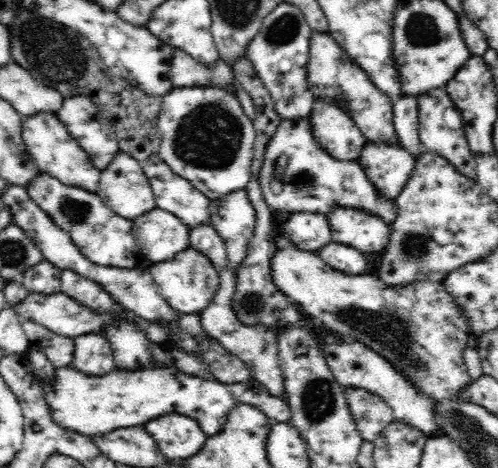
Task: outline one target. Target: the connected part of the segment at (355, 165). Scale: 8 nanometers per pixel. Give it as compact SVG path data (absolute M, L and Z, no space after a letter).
M308 117L280 121L266 144L258 183L264 200L276 213L287 211L325 215L338 206L349 206L367 210L389 225L396 218L396 202L386 201L378 195L359 161L340 161L320 149L312 137Z

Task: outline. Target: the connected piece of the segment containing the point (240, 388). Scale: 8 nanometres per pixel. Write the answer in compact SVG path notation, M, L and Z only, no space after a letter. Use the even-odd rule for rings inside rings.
M69 366L54 368L54 380L41 380L41 378L39 380L53 422L65 430L78 432L88 438L101 437L118 430L118 428L143 427L148 422L158 419L158 416L170 413L188 416L200 426L206 435L212 436L221 432L228 413L237 404L249 404L260 409L274 423L289 423L291 420L290 407L281 397L270 394L253 377L246 383L226 384L216 380L208 381L198 376L190 376L176 367L158 367L135 371L122 371L114 368L105 375L96 376L86 375L86 373Z

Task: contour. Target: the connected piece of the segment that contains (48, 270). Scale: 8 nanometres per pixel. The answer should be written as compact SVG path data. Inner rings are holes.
M46 259L30 266L20 275L19 280L30 293L52 295L61 293L61 272L55 264Z

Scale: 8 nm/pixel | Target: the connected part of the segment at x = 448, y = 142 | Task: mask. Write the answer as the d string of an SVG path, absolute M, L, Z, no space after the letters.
M436 88L436 90L430 90L428 94L418 95L417 101L418 106L420 106L420 108L418 108L418 134L422 148L426 151L432 151L439 154L442 158L450 161L454 167L462 173L462 175L469 179L476 180L476 161L474 160L472 151L470 151L470 147L468 147L468 141L466 140L466 136L464 136L462 126L458 126L458 128L450 128L450 126L446 124L446 116L444 116L444 112L446 112L448 108L454 108L454 104L452 104L452 100L448 98L448 94L446 94L444 90Z

